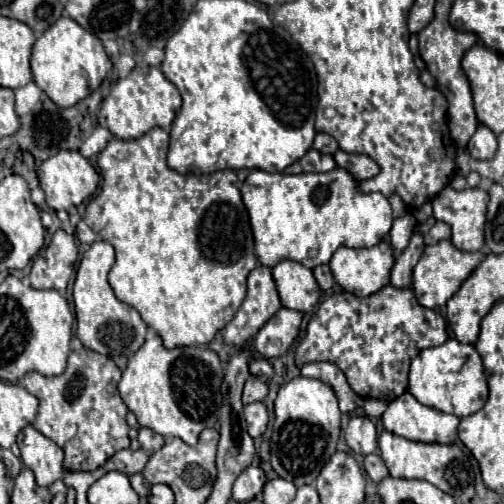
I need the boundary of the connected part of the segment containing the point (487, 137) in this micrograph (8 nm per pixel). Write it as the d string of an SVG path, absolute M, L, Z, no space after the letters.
M480 125L478 131L472 135L472 139L468 143L468 153L474 159L482 159L484 161L484 159L492 159L496 155L496 151L498 151L496 135L488 127Z

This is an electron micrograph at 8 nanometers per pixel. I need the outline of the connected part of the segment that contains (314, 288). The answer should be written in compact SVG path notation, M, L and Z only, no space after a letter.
M282 261L272 269L272 275L284 307L300 313L308 313L316 307L320 287L310 269L294 261Z

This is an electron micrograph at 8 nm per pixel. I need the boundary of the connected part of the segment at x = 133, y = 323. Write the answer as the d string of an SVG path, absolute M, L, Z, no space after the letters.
M96 241L84 253L74 281L74 307L76 307L76 321L78 329L76 335L84 347L108 355L108 357L132 357L146 339L146 323L140 319L138 311L114 297L112 287L108 285L108 273L116 261L114 247L106 241Z

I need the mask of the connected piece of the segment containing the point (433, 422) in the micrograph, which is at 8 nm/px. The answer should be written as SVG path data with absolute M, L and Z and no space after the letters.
M406 393L393 405L388 405L386 413L382 415L382 423L386 431L404 439L448 445L456 441L460 419L456 415L422 405L410 393Z

